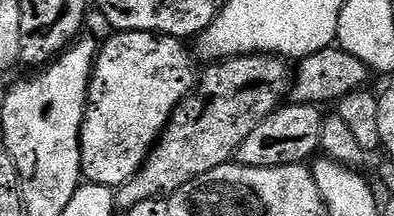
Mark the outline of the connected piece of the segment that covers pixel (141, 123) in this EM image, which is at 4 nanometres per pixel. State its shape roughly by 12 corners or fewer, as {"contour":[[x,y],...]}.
{"contour":[[182,39],[100,43],[81,125],[97,188],[141,171],[199,81]]}

